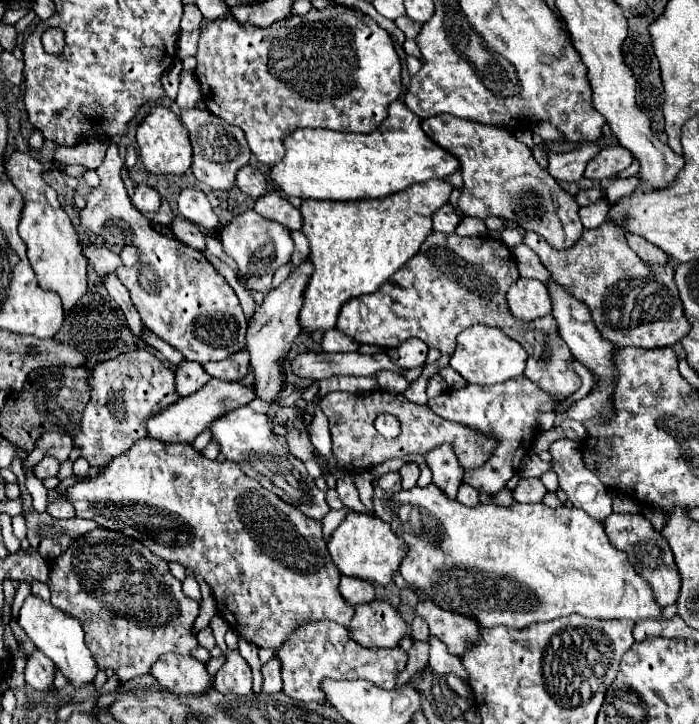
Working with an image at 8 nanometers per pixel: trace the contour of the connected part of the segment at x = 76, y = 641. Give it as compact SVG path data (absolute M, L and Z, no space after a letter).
M30 595L30 597L26 597L26 601L20 609L18 623L28 633L28 637L34 641L34 645L60 669L60 673L66 677L68 683L72 683L78 689L84 685L92 685L92 681L98 673L98 667L94 663L94 657L90 655L90 649L84 645L84 631L82 631L82 625L78 623L78 619L74 619L74 617L58 611L50 603Z

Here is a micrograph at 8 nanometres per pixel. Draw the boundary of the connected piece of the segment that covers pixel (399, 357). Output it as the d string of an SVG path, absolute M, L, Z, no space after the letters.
M412 337L396 349L388 349L388 355L398 367L404 367L404 369L422 367L426 361L426 355L428 355L428 345L416 337Z

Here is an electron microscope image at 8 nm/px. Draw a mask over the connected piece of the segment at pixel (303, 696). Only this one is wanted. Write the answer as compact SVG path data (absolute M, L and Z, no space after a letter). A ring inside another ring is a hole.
M306 621L298 625L292 635L282 643L276 653L282 669L282 691L298 701L318 701L326 703L322 695L322 679L332 679L334 673L340 673L338 679L366 679L382 689L394 689L398 673L406 667L406 651L400 647L394 649L366 649L358 647L350 639L346 627L334 621Z

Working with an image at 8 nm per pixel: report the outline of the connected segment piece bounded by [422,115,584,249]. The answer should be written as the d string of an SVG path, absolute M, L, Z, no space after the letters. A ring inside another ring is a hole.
M454 115L424 119L422 129L434 143L458 159L464 187L456 205L466 217L500 217L516 223L518 229L536 231L556 249L570 249L580 239L584 227L578 217L580 207L576 199L558 185L548 169L536 163L530 149L510 131L468 119L454 119Z

